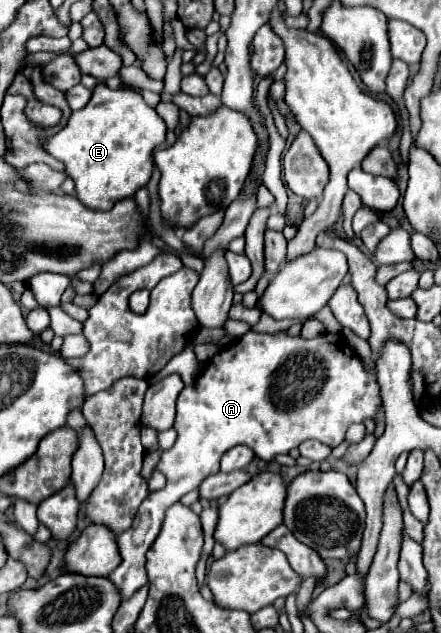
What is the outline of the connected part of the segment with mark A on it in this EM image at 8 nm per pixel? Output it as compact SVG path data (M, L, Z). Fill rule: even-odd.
M246 332L238 342L228 344L222 352L218 352L204 368L204 374L196 378L192 388L184 388L176 402L176 420L174 430L178 432L176 444L162 452L158 462L158 470L166 476L166 486L154 494L150 494L142 504L134 518L132 528L118 536L118 550L122 556L122 564L108 576L110 582L118 588L122 602L126 602L140 586L144 586L144 562L146 550L152 546L156 534L160 532L164 512L168 506L178 502L186 492L200 486L200 482L218 472L220 456L236 444L244 444L262 460L272 460L276 454L288 454L292 448L298 448L304 440L320 440L330 448L336 448L346 430L352 424L364 424L366 420L374 420L382 406L380 386L374 374L366 374L362 360L346 346L340 334L320 334L312 340L304 340L300 336L278 334L260 334Z

